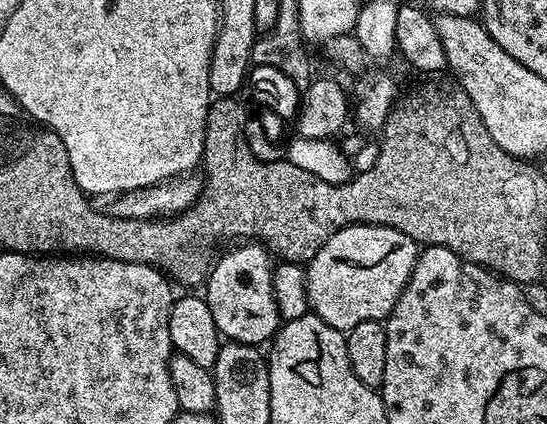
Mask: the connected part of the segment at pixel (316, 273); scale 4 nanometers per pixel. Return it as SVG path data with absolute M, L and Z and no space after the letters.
M347 225L344 229L337 230L305 265L310 312L329 323L329 327L344 331L357 327L357 323L386 322L401 291L409 283L420 248L419 242L405 235L405 231L397 231L384 225Z

